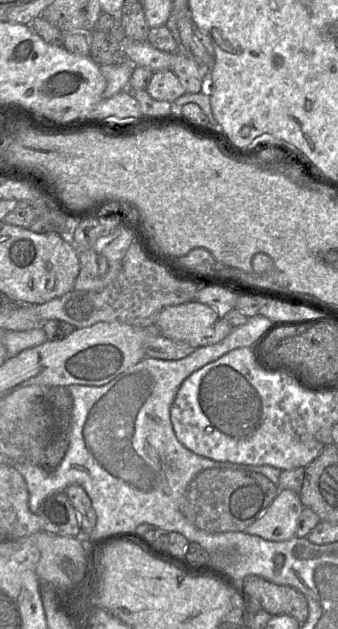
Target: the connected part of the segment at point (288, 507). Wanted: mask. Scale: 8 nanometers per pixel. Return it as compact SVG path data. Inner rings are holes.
M280 490L266 511L244 532L267 541L286 541L296 536L298 518L304 506L298 493Z

